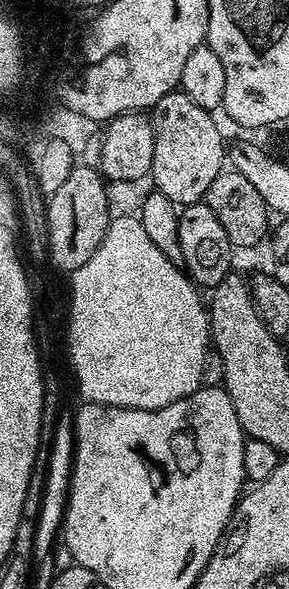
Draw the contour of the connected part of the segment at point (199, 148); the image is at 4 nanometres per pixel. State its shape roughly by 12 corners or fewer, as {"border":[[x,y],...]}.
{"border":[[169,92],[149,175],[178,206],[199,203],[228,148],[211,109]]}

